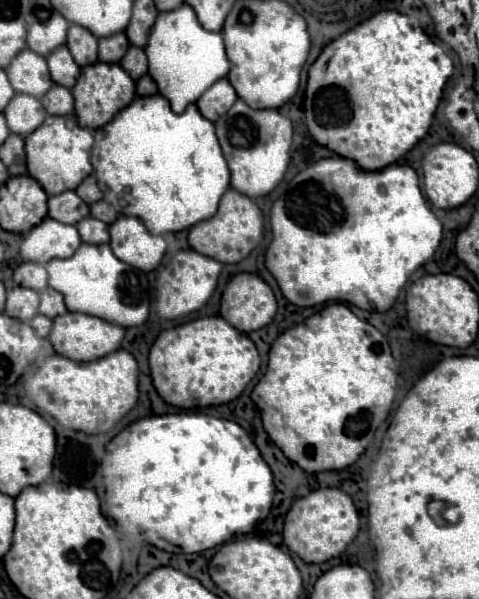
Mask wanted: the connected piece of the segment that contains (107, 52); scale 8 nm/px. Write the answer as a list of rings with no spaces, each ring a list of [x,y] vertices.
[[[125,32],[113,34],[109,38],[99,38],[99,60],[117,64],[125,56],[127,48],[129,48],[129,40]]]

